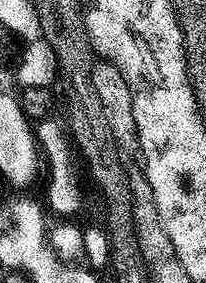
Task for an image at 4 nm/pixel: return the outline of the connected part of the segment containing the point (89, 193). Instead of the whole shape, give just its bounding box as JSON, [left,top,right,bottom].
[36,63,116,221]

